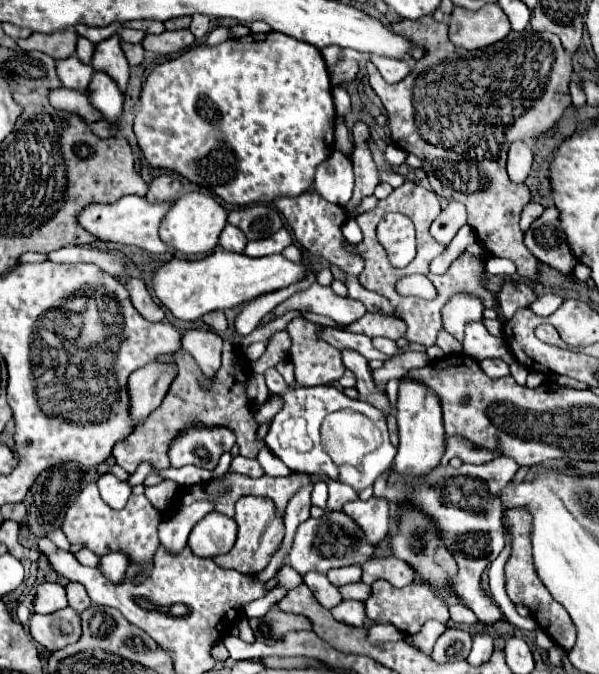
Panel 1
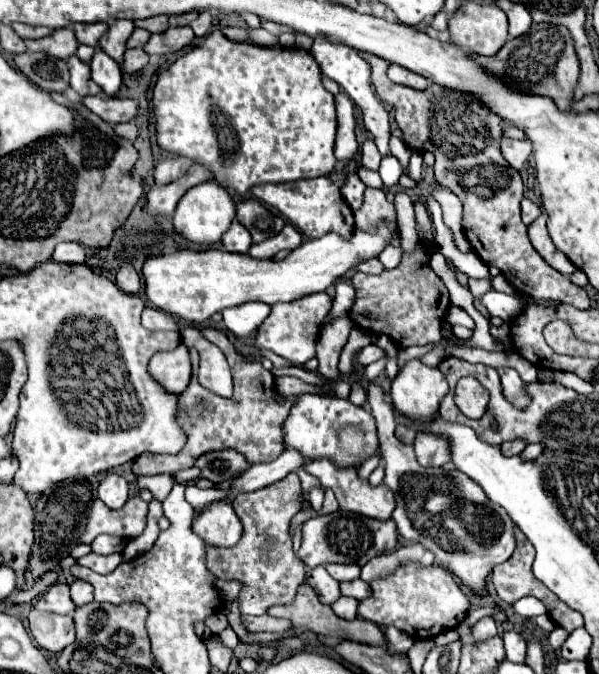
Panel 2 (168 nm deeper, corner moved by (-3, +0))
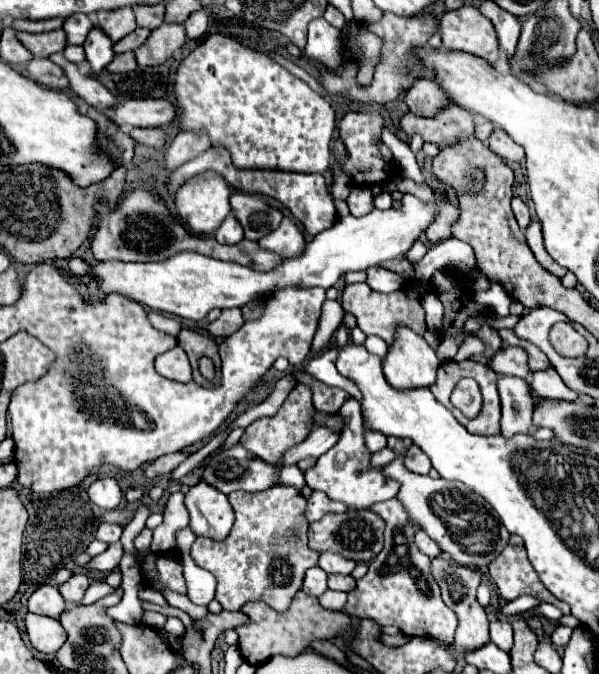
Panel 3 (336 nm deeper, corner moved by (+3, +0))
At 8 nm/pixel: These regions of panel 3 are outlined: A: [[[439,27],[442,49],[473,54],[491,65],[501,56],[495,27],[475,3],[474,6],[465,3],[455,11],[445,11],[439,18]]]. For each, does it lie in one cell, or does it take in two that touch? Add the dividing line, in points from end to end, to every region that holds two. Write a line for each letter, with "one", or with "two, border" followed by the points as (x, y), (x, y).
A: one

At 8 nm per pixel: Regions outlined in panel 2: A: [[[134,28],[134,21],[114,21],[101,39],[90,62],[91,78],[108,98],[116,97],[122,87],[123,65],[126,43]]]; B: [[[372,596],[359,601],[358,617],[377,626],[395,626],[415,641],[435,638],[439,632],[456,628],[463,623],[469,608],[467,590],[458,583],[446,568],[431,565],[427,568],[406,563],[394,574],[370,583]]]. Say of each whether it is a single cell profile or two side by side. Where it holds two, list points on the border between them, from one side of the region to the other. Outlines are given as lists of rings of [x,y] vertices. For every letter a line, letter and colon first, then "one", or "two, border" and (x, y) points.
A: two, border (97, 48), (106, 53), (119, 65)
B: one

